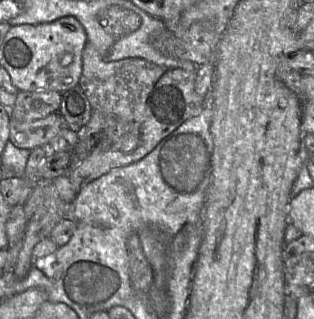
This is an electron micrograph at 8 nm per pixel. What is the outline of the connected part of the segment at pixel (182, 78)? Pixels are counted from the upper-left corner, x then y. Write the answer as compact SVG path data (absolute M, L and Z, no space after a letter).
M88 40L83 51L83 71L79 86L87 96L93 110L112 118L115 123L113 144L105 150L94 151L69 173L70 182L77 193L93 180L113 169L135 163L150 153L157 144L176 130L186 120L204 110L205 96L195 90L196 70L168 68L142 58L125 58L119 61L105 61Z

